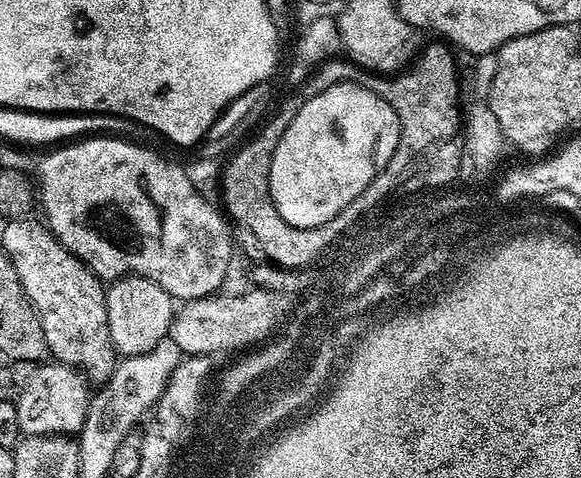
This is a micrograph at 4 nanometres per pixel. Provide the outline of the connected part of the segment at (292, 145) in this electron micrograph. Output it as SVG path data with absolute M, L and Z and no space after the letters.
M333 84L315 97L306 97L303 105L297 111L297 116L293 118L287 128L278 133L278 137L277 150L271 155L271 169L269 170L269 190L271 191L271 200L277 206L277 214L281 214L281 218L285 218L285 222L289 222L289 226L319 228L325 222L332 220L338 212L345 210L345 206L349 205L349 202L353 202L374 181L380 169L383 169L393 157L398 146L399 122L393 106L389 106L389 102L385 102L385 98L377 98L377 94L373 94L373 90L365 89L357 84Z

